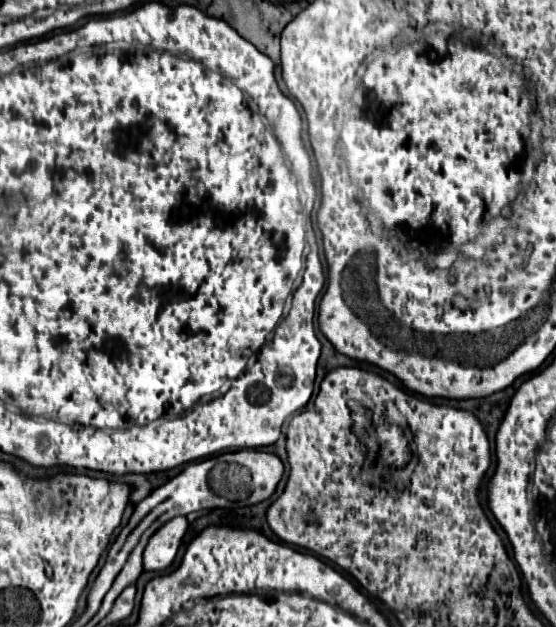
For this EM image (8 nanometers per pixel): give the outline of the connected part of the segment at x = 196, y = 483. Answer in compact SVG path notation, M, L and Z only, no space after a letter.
M241 449L232 451L232 453L224 453L224 455L216 455L212 459L204 459L198 463L190 463L174 479L178 485L176 491L164 503L156 506L138 524L128 536L128 543L124 545L124 549L128 549L128 553L131 553L144 531L166 511L173 512L174 515L188 515L188 513L194 513L200 509L214 509L214 507L220 507L220 497L222 497L222 507L226 507L226 503L230 507L232 507L232 503L256 505L256 503L268 499L276 491L276 485L280 483L282 475L284 475L282 461L274 453L264 452L260 449Z

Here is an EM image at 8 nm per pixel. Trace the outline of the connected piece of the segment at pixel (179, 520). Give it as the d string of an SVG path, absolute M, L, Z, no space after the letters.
M174 517L168 523L164 523L148 541L144 551L144 571L164 571L172 565L180 541L186 533L188 521L186 517Z

